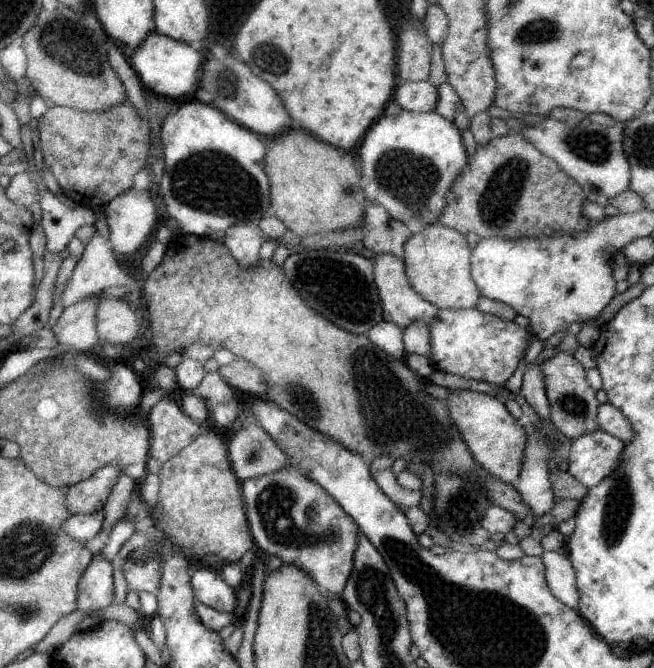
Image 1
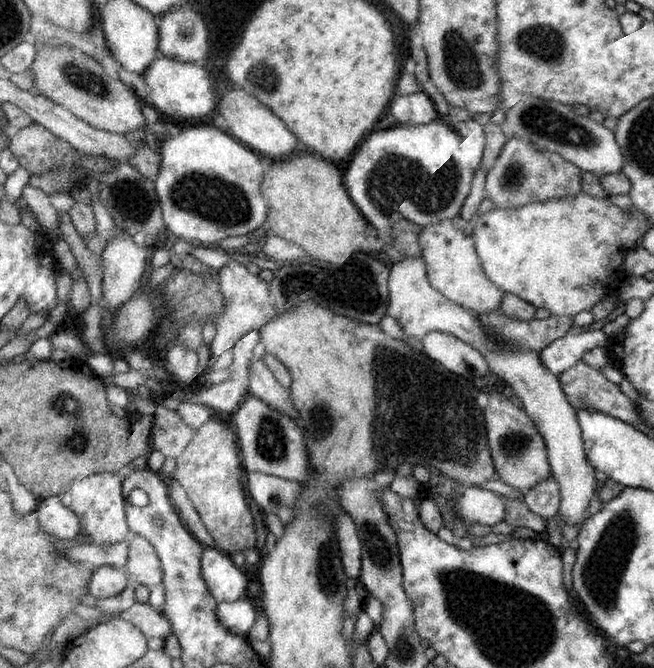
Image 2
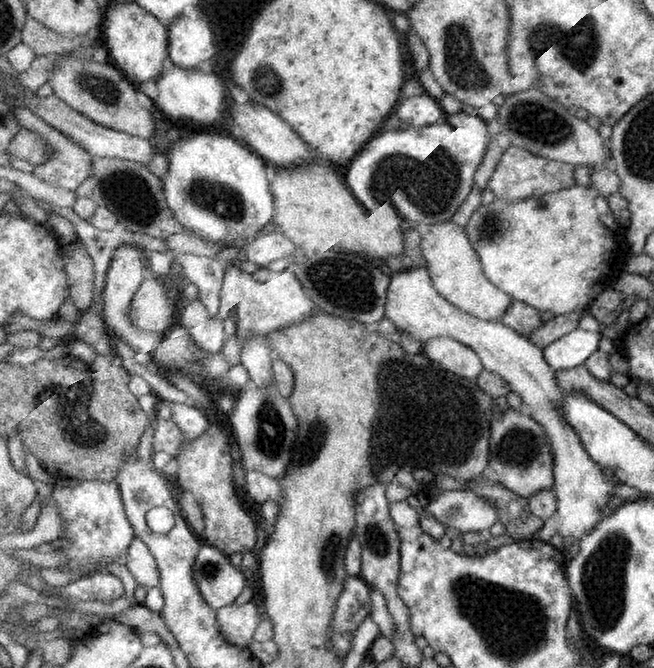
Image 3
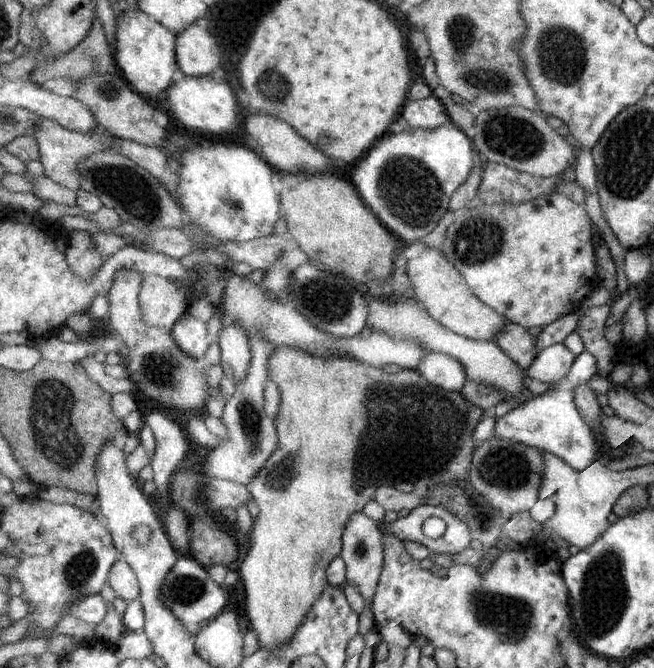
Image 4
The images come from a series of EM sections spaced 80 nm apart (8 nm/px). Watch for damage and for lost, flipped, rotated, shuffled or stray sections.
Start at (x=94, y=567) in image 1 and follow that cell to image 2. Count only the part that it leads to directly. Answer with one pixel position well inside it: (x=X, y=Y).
(x=107, y=581)

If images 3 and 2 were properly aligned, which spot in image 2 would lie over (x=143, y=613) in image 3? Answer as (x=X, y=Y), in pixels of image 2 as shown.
(x=144, y=611)

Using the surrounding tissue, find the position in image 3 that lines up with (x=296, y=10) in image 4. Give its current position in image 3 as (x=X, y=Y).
(x=295, y=10)

